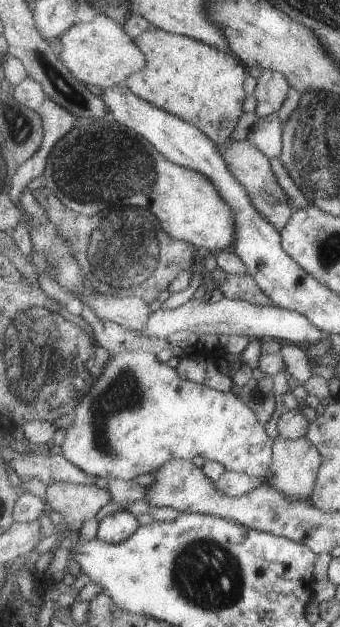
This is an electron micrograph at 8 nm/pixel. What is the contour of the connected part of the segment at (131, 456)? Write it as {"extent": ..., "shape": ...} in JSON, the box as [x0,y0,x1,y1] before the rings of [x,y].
{"extent":[51,351,275,481],"shape":[[[121,351],[120,353],[112,352],[112,361],[108,363],[106,371],[100,375],[100,379],[96,381],[96,387],[92,387],[92,391],[88,391],[88,395],[84,395],[84,399],[80,401],[78,407],[72,411],[71,415],[62,415],[51,421],[56,429],[63,429],[66,431],[65,438],[61,444],[63,449],[63,457],[71,460],[72,463],[77,464],[86,473],[98,478],[106,478],[109,481],[120,479],[131,481],[136,479],[139,475],[145,473],[156,473],[166,463],[173,460],[192,460],[194,457],[201,456],[206,461],[222,463],[226,470],[233,470],[234,472],[245,472],[252,476],[259,476],[266,479],[273,463],[273,444],[275,441],[270,439],[270,435],[266,433],[266,427],[260,422],[259,416],[256,412],[248,407],[244,400],[234,395],[231,391],[222,392],[216,388],[208,387],[207,385],[200,385],[194,381],[188,381],[179,374],[177,368],[170,367],[168,363],[160,363],[158,357],[152,351]]]}

